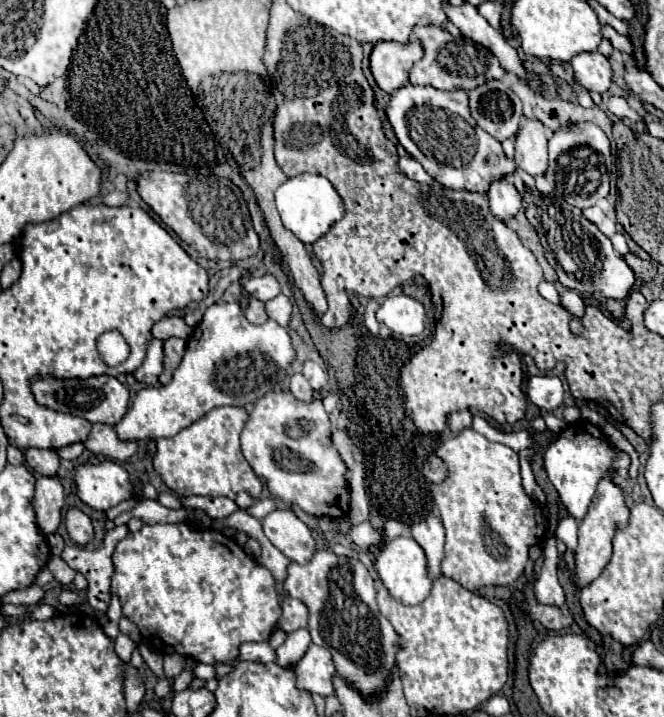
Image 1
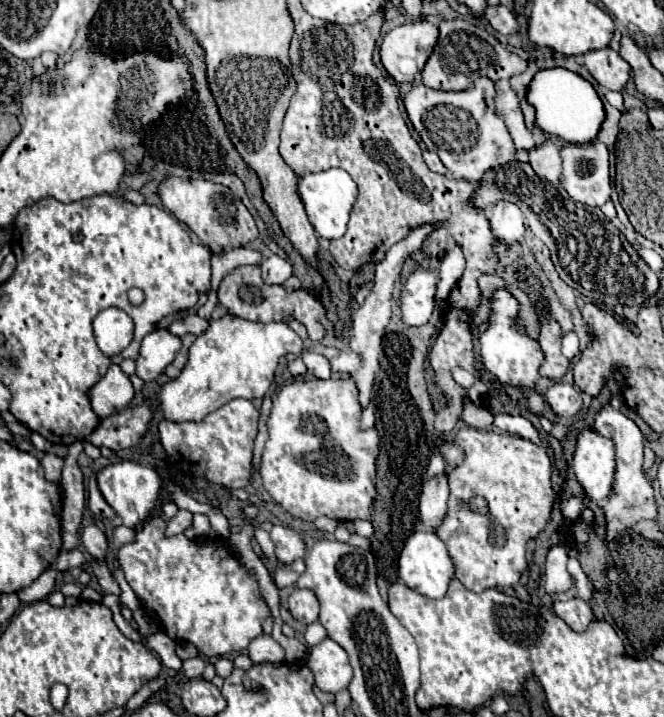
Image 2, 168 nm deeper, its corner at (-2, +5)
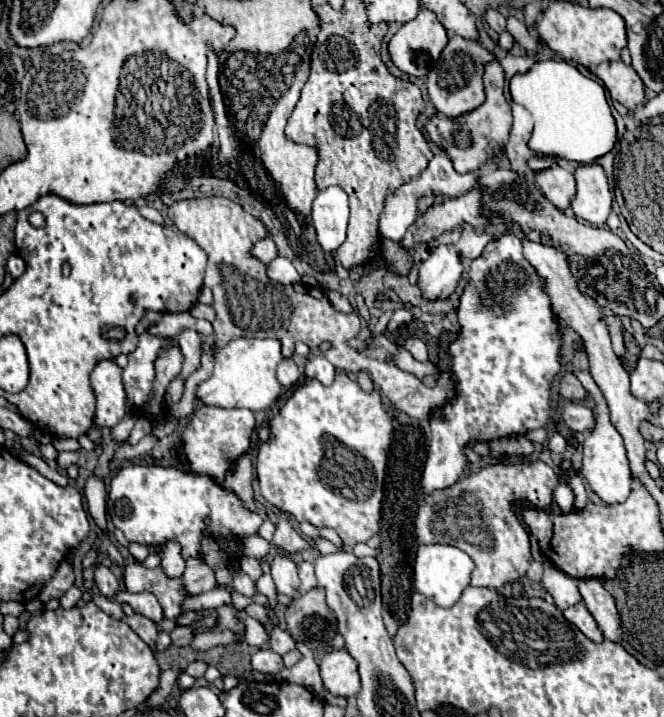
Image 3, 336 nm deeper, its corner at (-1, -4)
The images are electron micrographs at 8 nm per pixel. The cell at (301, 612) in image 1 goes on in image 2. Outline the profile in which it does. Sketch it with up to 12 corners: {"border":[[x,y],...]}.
{"border":[[294,590],[288,610],[294,620],[318,620],[318,598],[312,590]]}

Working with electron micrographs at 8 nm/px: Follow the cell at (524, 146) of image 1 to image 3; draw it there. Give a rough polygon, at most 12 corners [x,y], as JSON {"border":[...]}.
{"border":[[553,165],[535,175],[543,195],[561,211],[575,195],[571,171]]}

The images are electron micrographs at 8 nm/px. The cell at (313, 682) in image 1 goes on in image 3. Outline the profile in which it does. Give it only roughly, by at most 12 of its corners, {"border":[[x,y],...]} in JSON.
{"border":[[345,651],[321,661],[327,691],[351,697],[361,691],[357,661]]}

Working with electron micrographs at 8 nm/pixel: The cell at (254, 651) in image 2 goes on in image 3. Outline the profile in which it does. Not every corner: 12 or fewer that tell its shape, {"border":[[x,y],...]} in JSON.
{"border":[[269,647],[253,653],[253,669],[275,675],[283,669],[281,655]]}

